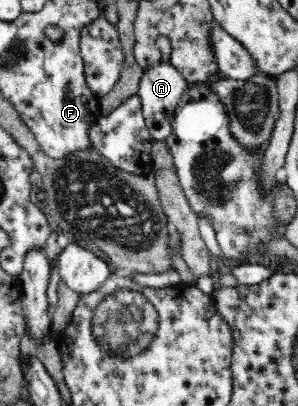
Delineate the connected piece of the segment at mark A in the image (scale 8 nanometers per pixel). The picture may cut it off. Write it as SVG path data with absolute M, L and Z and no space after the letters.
M163 61L142 74L138 95L154 140L165 140L171 134L175 107L190 86L174 66Z

